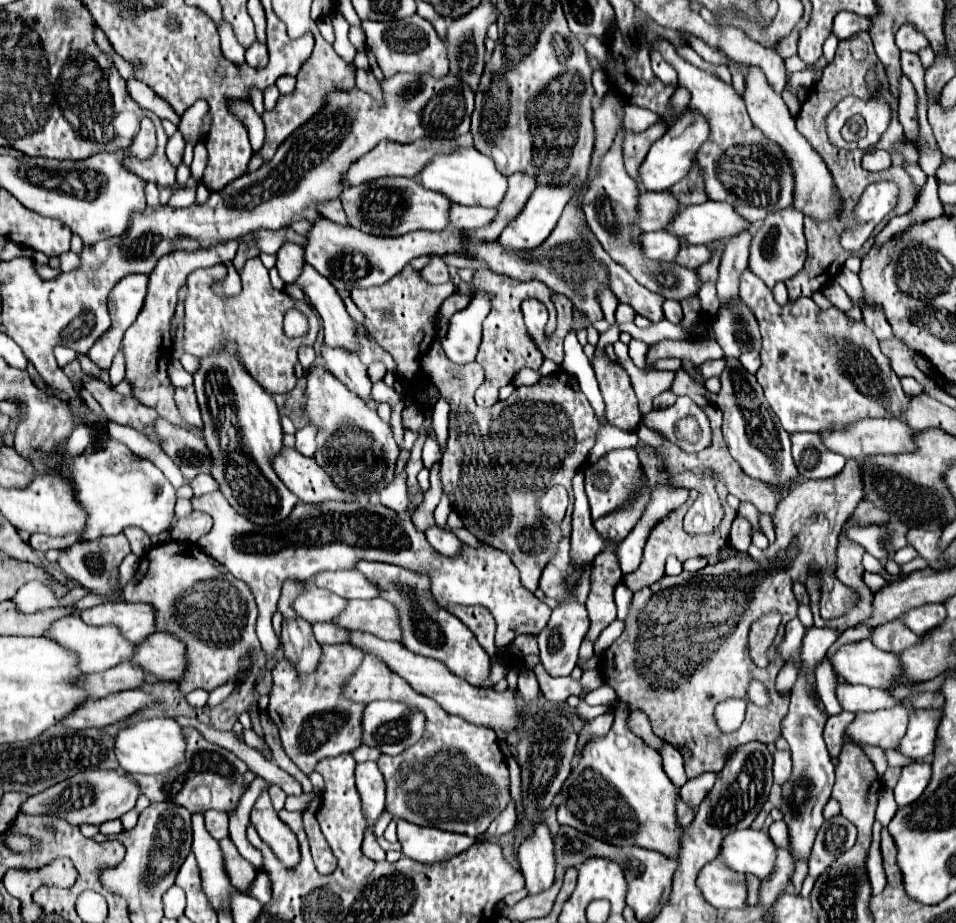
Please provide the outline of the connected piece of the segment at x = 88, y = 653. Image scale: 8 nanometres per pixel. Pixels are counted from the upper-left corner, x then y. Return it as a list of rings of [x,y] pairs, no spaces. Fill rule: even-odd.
[[[70,615],[52,623],[52,627],[48,629],[48,637],[56,639],[62,647],[76,651],[80,669],[84,673],[100,673],[100,671],[106,671],[108,667],[116,667],[118,663],[132,661],[134,649],[136,649],[136,645],[130,643],[116,625],[104,625],[104,627],[86,625],[78,615]]]

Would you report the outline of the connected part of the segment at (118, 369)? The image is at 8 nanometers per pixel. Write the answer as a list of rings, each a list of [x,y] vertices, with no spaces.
[[[118,351],[116,357],[114,357],[114,363],[112,363],[110,371],[108,371],[108,373],[110,373],[110,381],[112,381],[112,385],[118,385],[118,383],[124,379],[124,367],[126,367],[124,353]]]

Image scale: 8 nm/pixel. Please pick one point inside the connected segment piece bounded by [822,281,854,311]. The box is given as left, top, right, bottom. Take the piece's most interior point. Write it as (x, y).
(833, 292)

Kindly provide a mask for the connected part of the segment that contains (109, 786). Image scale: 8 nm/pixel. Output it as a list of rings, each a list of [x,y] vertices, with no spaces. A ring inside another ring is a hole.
[[[80,771],[78,775],[56,783],[56,787],[28,797],[20,809],[24,815],[58,817],[68,821],[70,825],[102,825],[104,821],[120,819],[124,813],[128,813],[136,805],[138,795],[140,789],[136,787],[136,783],[132,783],[132,779],[128,779],[120,771]]]

